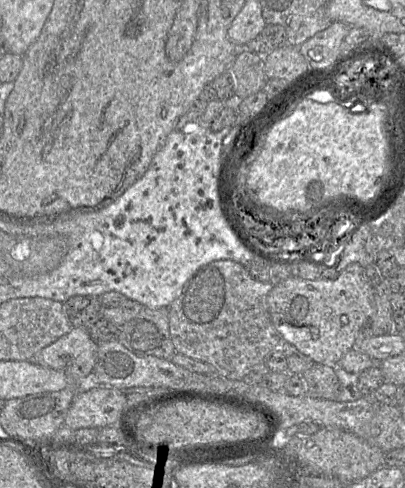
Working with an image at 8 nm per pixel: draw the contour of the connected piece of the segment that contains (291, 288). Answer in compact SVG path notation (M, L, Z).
M359 264L348 265L335 279L308 280L291 275L273 286L267 296L267 304L272 324L283 343L292 344L315 364L323 365L338 365L339 360L356 347L361 329L375 311L374 288Z

